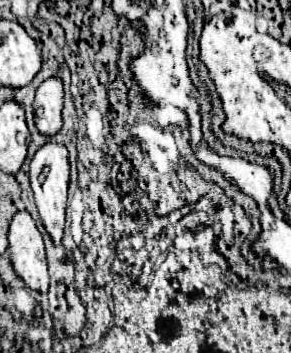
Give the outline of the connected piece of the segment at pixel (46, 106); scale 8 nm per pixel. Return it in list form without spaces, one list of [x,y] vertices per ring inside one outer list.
[[[52,76],[38,86],[34,100],[36,128],[44,136],[54,136],[62,128],[62,108],[64,108],[62,80]]]

